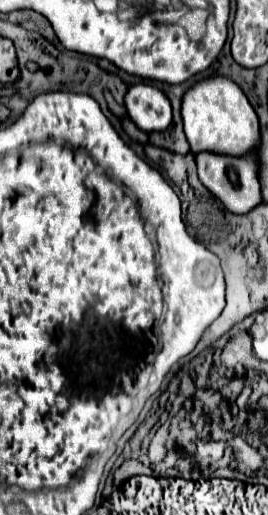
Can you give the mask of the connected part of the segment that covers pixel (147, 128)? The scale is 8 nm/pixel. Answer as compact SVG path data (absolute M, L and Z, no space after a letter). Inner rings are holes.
M134 84L126 94L126 108L132 122L144 132L162 132L172 124L172 106L166 94L150 84Z

